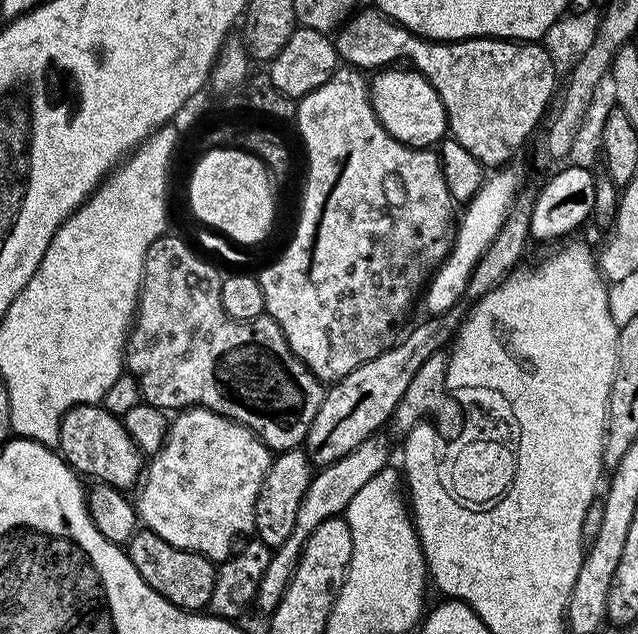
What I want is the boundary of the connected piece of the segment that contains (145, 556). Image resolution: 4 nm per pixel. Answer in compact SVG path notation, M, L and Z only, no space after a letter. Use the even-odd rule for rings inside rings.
M137 530L128 541L126 551L130 562L134 562L134 570L142 574L142 578L159 596L166 598L174 606L183 608L185 612L199 613L207 609L216 581L217 565L213 561L197 552L170 546L170 542L147 530Z

